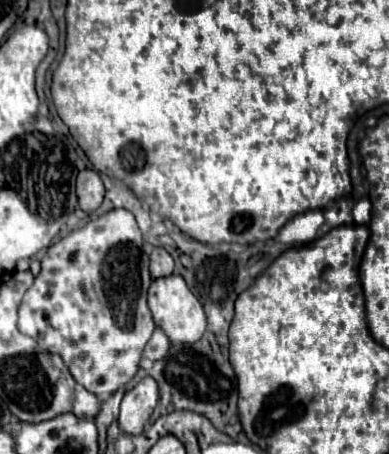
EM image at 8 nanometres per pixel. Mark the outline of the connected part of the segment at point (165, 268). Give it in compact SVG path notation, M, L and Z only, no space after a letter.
M155 248L151 252L151 278L161 278L161 276L171 276L175 270L173 258L165 248Z

